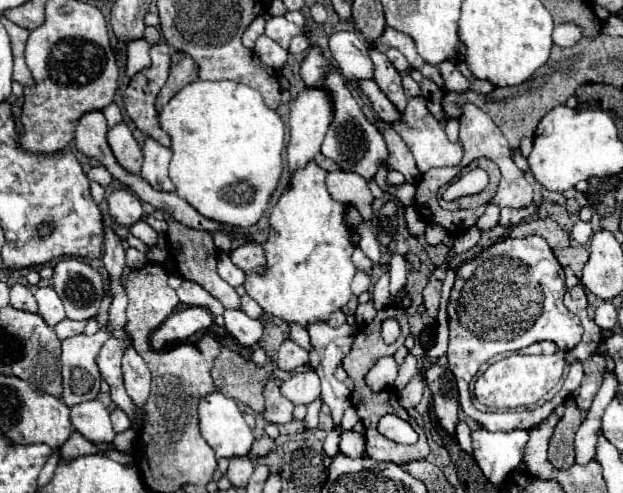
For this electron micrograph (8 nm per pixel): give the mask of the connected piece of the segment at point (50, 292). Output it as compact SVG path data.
M36 287L34 297L36 297L38 307L40 307L38 315L46 321L46 325L54 327L56 323L60 323L66 317L64 305L52 287Z

